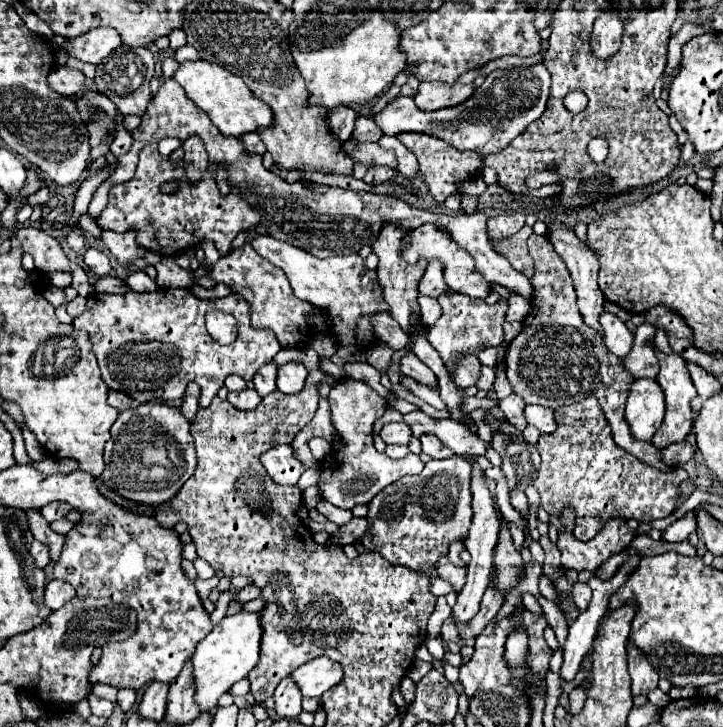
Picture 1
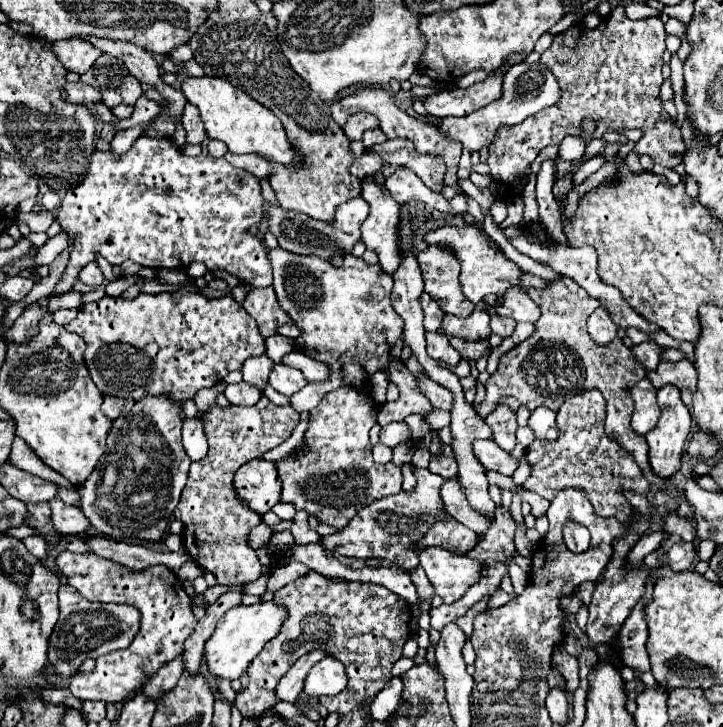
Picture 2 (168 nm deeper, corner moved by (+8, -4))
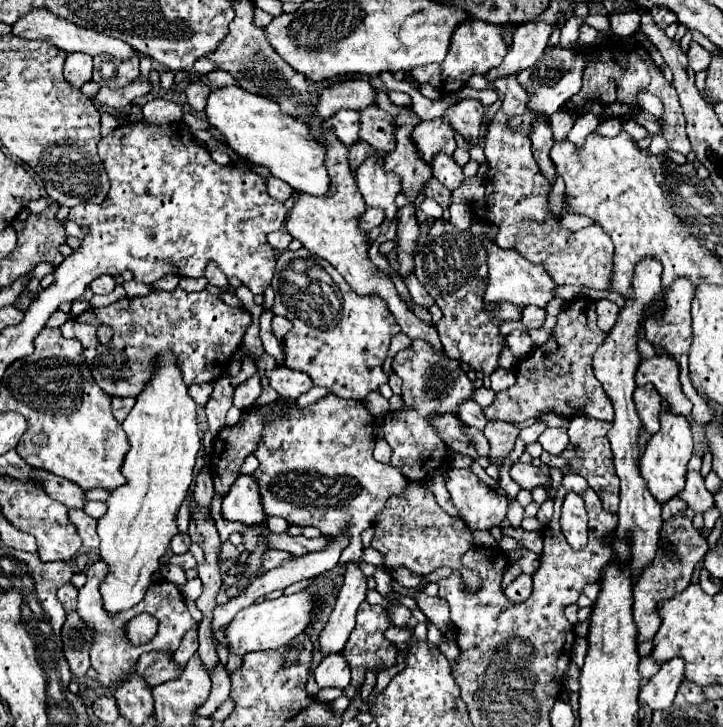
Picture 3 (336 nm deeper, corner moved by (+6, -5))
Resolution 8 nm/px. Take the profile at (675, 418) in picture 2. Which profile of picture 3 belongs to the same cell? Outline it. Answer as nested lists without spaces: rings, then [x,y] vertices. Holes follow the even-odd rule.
[[[668,409],[660,413],[660,431],[654,433],[646,445],[646,451],[640,459],[640,475],[648,483],[650,493],[660,501],[666,503],[670,497],[678,495],[684,487],[686,465],[692,457],[692,429],[684,415],[676,415]]]

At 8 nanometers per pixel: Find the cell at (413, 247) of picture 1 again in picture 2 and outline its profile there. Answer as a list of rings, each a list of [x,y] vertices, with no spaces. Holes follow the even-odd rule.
[[[444,226],[426,234],[426,244],[440,244],[454,250],[458,260],[462,262],[460,280],[464,296],[474,304],[478,304],[488,294],[504,296],[508,288],[522,288],[520,276],[524,274],[524,270],[516,262],[506,258],[506,254],[498,246],[494,246],[490,242],[490,236],[482,232],[478,226]]]

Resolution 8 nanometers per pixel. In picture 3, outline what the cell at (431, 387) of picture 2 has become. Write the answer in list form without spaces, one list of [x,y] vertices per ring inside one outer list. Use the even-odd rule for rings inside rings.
[[[472,399],[462,401],[462,403],[458,405],[458,411],[456,411],[454,415],[456,415],[462,423],[474,425],[474,427],[478,427],[478,429],[484,429],[484,425],[488,423],[488,421],[484,419],[482,407],[480,407],[476,401],[472,401]]]

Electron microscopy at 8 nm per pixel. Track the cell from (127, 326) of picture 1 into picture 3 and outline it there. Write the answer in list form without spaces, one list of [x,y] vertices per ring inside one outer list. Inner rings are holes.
[[[178,287],[174,291],[152,291],[144,297],[124,297],[112,305],[88,309],[66,321],[62,335],[76,337],[82,343],[86,363],[100,389],[112,397],[138,397],[156,373],[156,355],[162,351],[174,353],[186,385],[218,381],[224,377],[232,355],[242,347],[250,323],[252,317],[248,313],[226,305],[220,297],[208,291],[186,293]],[[98,327],[112,329],[112,339],[106,345],[98,341]]]

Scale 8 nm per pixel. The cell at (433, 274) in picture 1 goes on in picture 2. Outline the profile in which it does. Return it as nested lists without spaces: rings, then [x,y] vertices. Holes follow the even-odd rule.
[[[428,246],[418,254],[418,264],[424,276],[424,290],[438,302],[438,306],[442,306],[446,314],[468,318],[474,304],[462,294],[458,258],[454,258],[450,250],[442,250],[442,246]]]

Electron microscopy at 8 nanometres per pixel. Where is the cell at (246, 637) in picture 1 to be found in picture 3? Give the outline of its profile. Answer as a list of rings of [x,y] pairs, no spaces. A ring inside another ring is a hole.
[[[302,591],[294,595],[282,595],[274,601],[262,601],[252,603],[250,607],[242,609],[226,627],[226,645],[228,653],[244,657],[250,651],[262,651],[262,649],[276,649],[296,635],[300,635],[312,619],[312,593]]]

